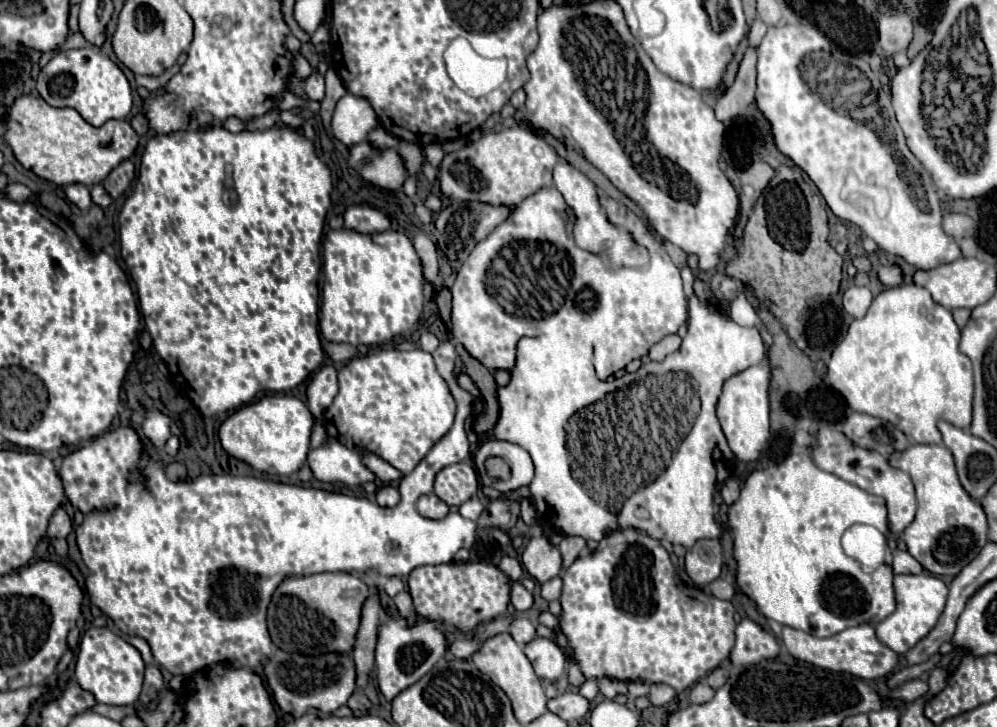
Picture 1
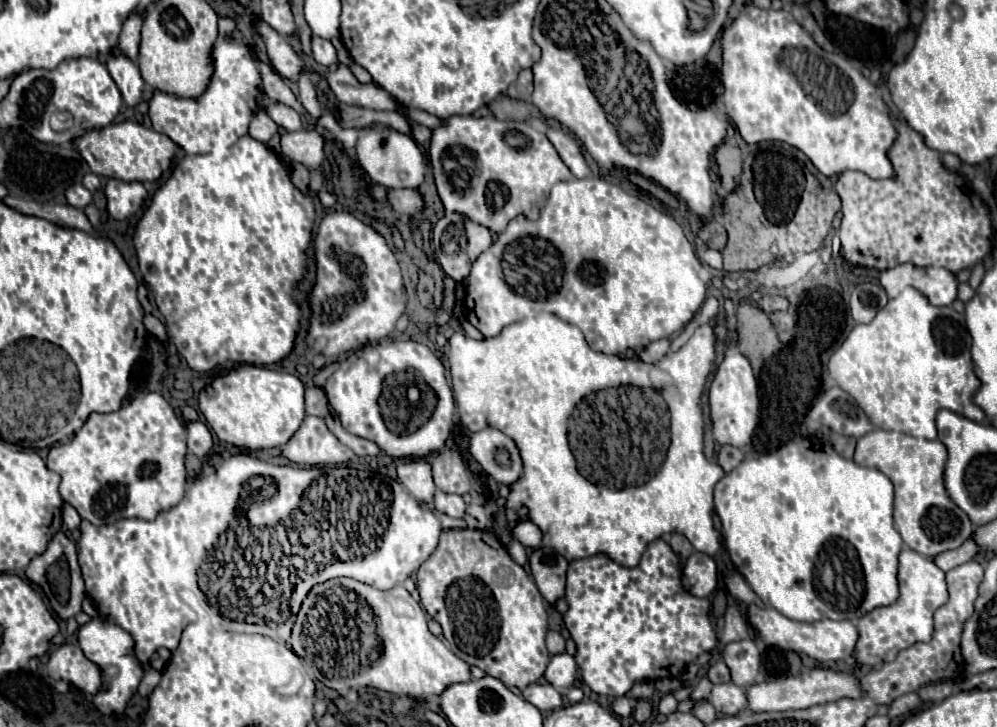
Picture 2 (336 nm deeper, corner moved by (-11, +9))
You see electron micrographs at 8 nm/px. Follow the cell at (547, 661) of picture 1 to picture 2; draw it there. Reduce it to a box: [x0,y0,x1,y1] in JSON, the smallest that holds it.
[544,653,576,687]

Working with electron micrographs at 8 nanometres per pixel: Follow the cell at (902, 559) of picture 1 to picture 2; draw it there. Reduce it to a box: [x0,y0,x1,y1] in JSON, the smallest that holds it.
[934,539,978,571]

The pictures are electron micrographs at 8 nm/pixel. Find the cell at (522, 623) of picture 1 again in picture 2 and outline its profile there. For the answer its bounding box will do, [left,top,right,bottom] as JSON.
[546,631,564,655]

